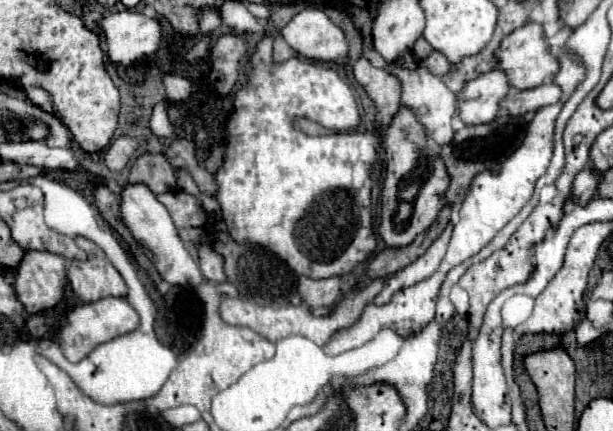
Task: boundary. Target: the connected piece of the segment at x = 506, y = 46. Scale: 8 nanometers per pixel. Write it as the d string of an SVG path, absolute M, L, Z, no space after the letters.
M528 22L524 26L520 26L518 30L514 30L508 38L504 38L502 46L498 50L498 60L500 60L498 66L508 74L510 84L518 90L534 88L544 82L550 82L560 68L558 58L552 56L550 46L544 40L544 28L538 22Z

